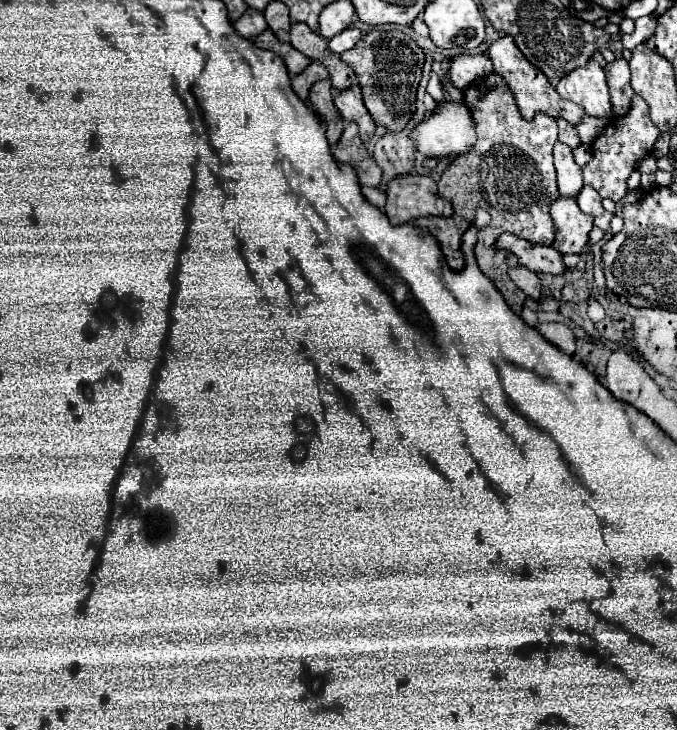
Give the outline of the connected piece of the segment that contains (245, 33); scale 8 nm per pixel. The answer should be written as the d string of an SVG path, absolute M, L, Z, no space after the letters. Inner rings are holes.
M248 8L248 10L234 22L234 28L236 28L236 32L238 32L242 38L252 40L252 38L256 38L258 34L262 34L262 32L268 28L268 24L266 24L262 12L258 12L258 10L254 10L254 8Z

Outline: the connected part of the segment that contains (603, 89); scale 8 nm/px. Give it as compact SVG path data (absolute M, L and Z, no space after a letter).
M590 60L586 66L572 70L558 84L556 90L562 98L568 98L584 108L586 114L606 118L612 114L610 94L606 86L604 70L598 62Z

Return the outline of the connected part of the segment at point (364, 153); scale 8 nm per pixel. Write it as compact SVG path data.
M350 122L344 128L342 138L334 150L334 158L338 164L350 164L356 170L360 182L366 178L366 186L378 186L382 172L374 158L370 156L370 152L366 150L366 146L362 144L362 140L358 138L356 130L358 126L354 122Z

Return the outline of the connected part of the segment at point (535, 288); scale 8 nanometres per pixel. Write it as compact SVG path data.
M516 266L516 268L510 268L508 276L510 276L510 280L512 280L526 296L530 296L532 300L538 300L538 298L540 298L540 288L542 288L542 284L540 284L540 278L538 278L536 272L532 272L532 270L524 268L524 266Z

